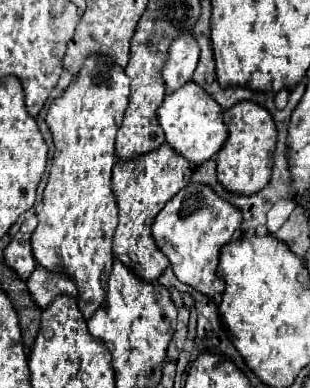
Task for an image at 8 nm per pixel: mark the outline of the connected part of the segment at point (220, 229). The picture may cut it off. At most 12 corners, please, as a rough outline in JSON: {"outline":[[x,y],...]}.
{"outline":[[187,184],[157,214],[153,238],[175,276],[213,298],[219,250],[241,210]]}

